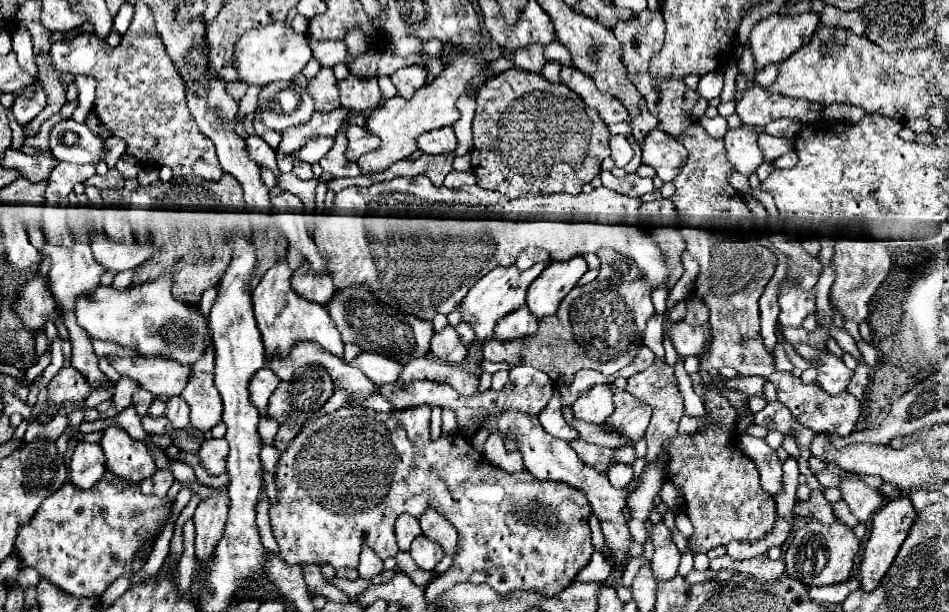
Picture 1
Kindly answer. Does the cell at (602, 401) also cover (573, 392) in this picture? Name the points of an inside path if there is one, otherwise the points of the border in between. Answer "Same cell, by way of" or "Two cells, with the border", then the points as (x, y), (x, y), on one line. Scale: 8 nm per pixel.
Two cells, with the border (571, 407), (572, 404), (574, 404), (574, 402), (592, 386), (595, 386), (596, 384), (613, 383)

